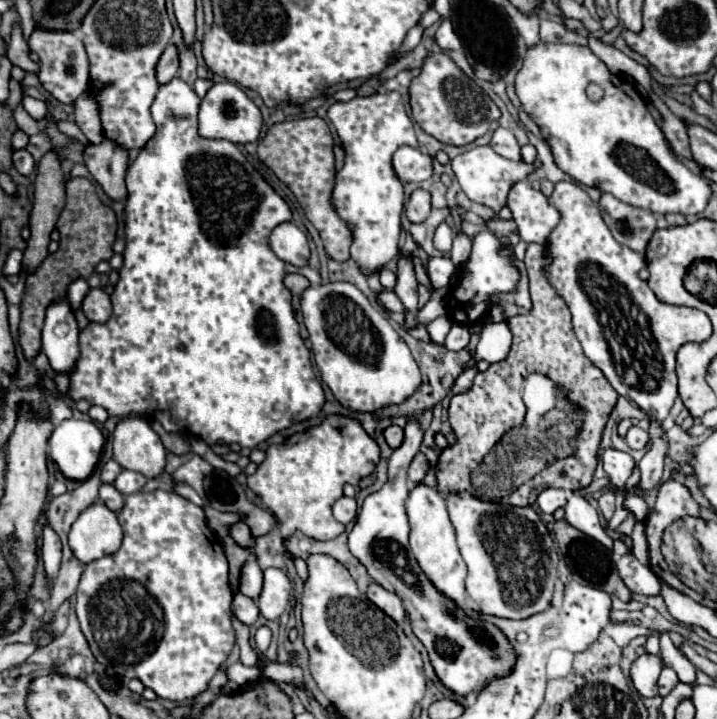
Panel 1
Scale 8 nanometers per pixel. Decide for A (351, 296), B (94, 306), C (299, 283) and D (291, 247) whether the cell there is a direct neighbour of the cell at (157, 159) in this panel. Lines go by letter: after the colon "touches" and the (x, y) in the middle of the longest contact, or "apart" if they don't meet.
A: touches (314, 367)
B: touches (110, 313)
C: touches (289, 291)
D: touches (269, 244)

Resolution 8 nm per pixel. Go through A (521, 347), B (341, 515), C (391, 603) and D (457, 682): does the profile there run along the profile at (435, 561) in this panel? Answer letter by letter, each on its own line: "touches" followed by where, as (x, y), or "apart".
A: touches (439, 492)
B: apart
C: apart
D: touches (420, 566)

